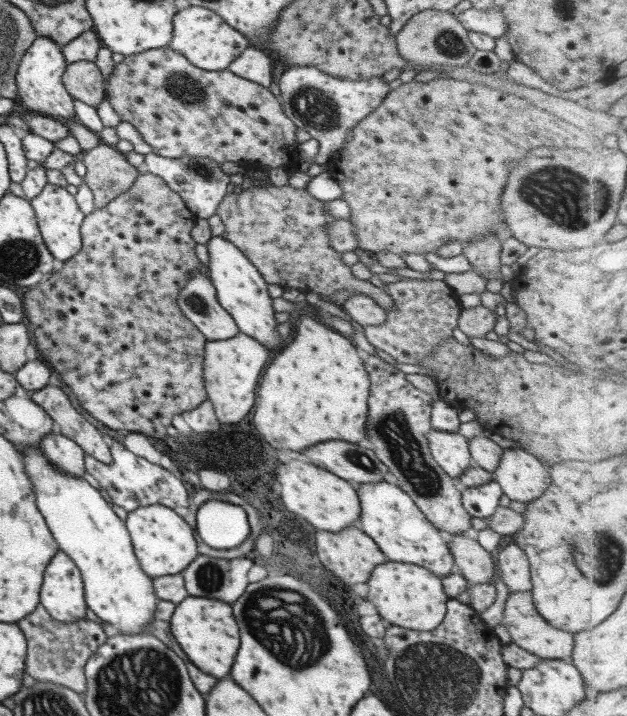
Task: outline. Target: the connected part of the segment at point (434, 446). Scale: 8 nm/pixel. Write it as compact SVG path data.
M431 429L426 434L428 447L435 462L455 481L472 465L467 439L461 434Z

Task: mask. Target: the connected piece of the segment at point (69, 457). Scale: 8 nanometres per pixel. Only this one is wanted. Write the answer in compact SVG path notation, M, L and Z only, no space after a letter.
M49 432L43 436L38 445L40 451L56 469L65 474L82 478L85 471L85 454L76 442L66 436Z

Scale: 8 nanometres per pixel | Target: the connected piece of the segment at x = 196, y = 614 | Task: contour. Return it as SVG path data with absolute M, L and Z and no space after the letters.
M187 595L185 600L181 600L175 606L169 628L171 628L175 642L187 654L191 664L197 666L201 672L215 676L215 678L225 676L229 672L233 664L233 656L237 654L237 646L239 646L239 632L231 616L229 604L223 604L219 600L193 598Z

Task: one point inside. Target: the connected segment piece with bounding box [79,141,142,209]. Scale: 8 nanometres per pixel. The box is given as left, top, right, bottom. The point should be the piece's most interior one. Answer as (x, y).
(108, 174)

